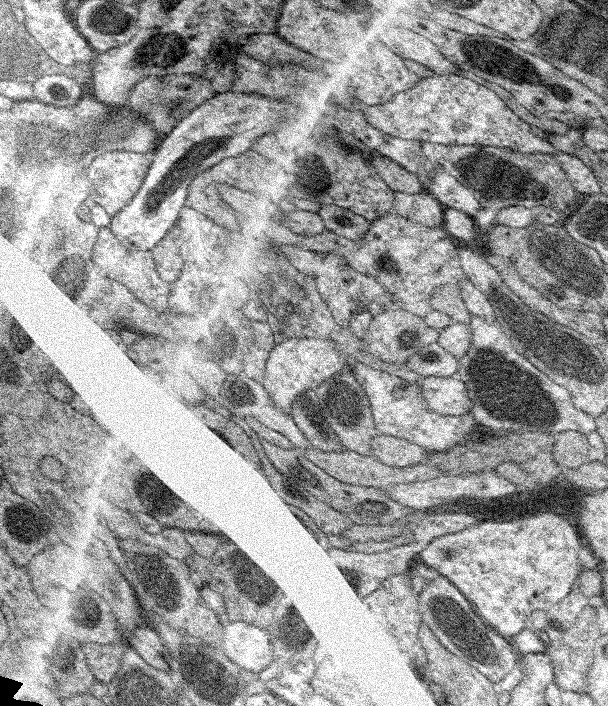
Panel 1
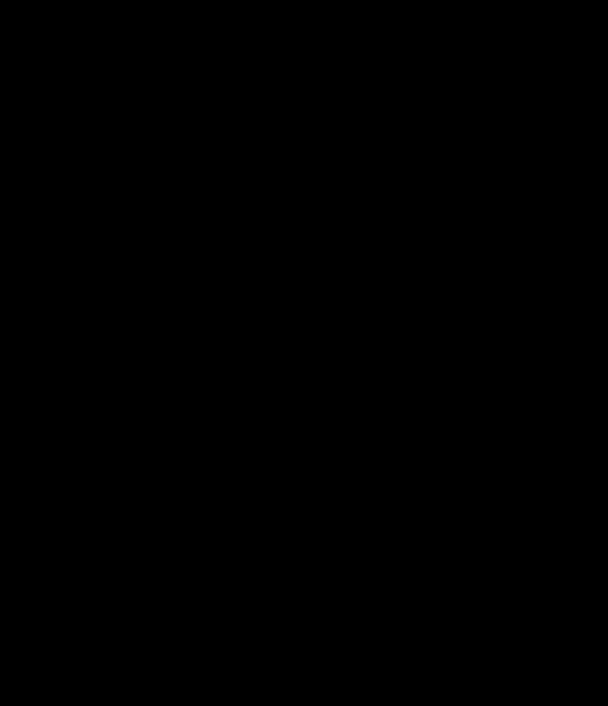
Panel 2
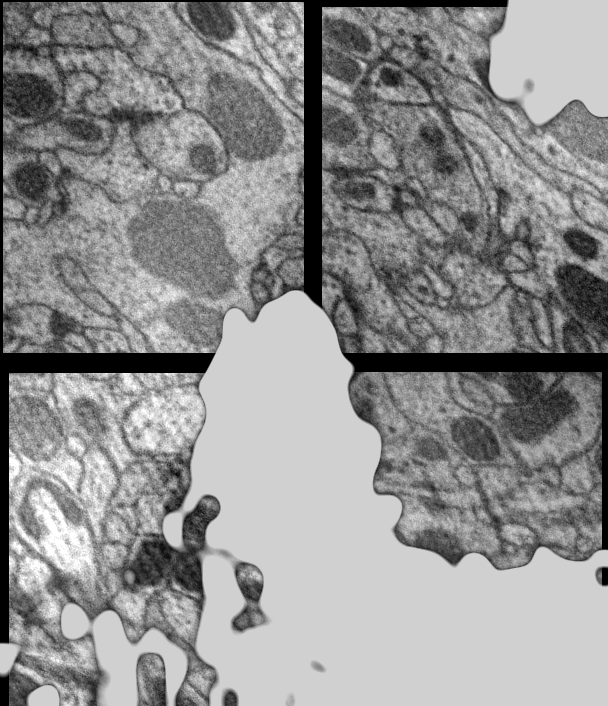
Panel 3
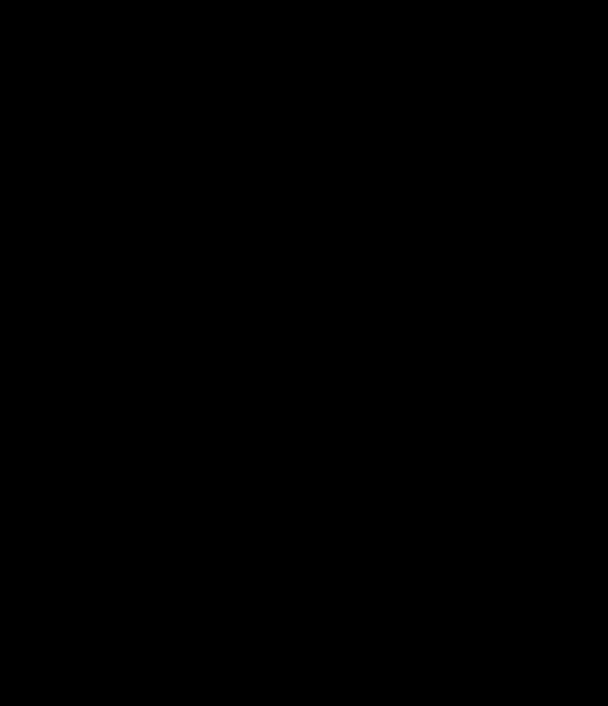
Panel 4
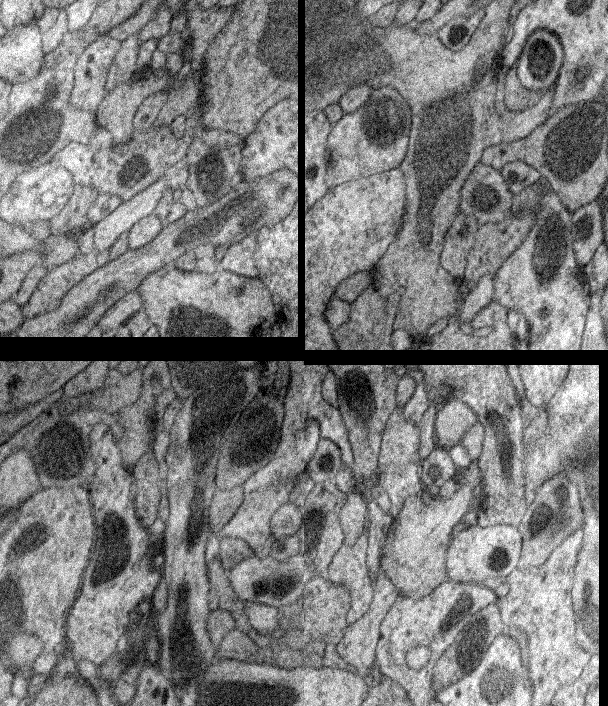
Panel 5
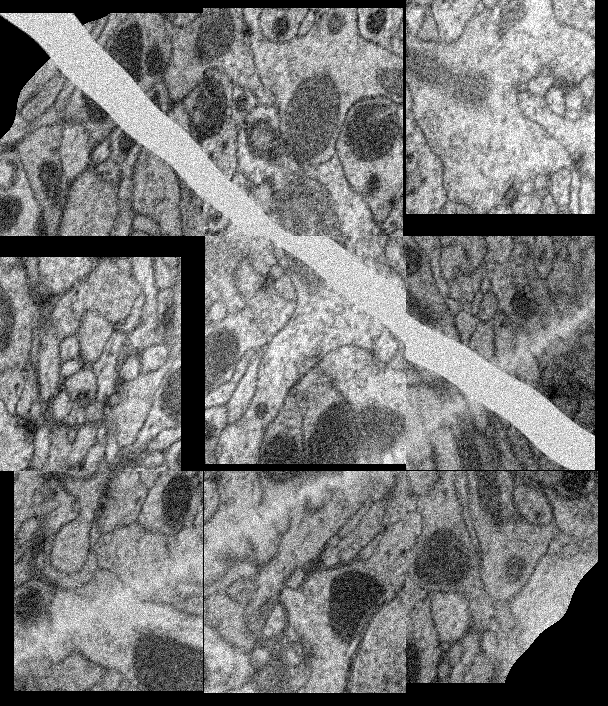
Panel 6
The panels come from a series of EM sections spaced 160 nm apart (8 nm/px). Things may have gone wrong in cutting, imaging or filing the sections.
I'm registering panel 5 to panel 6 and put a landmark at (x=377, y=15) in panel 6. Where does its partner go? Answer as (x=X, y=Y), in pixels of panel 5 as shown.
(x=447, y=28)

